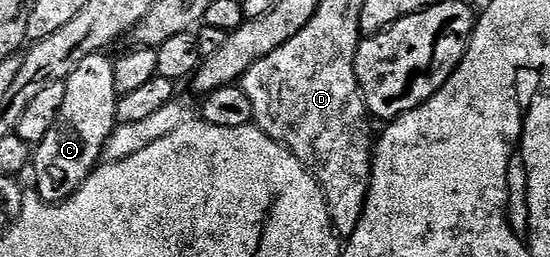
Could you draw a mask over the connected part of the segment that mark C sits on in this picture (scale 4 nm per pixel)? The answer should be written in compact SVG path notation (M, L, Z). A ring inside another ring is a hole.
M97 53L83 58L74 69L74 73L68 75L64 83L66 97L62 97L60 116L56 118L56 124L52 126L50 133L46 133L44 140L35 148L36 182L34 182L34 188L37 196L45 203L59 205L65 199L71 199L84 186L84 182L91 177L93 171L97 170L104 153L104 147L107 146L108 139L118 126L116 122L118 96L114 85L113 60L107 59L106 56L107 54Z

